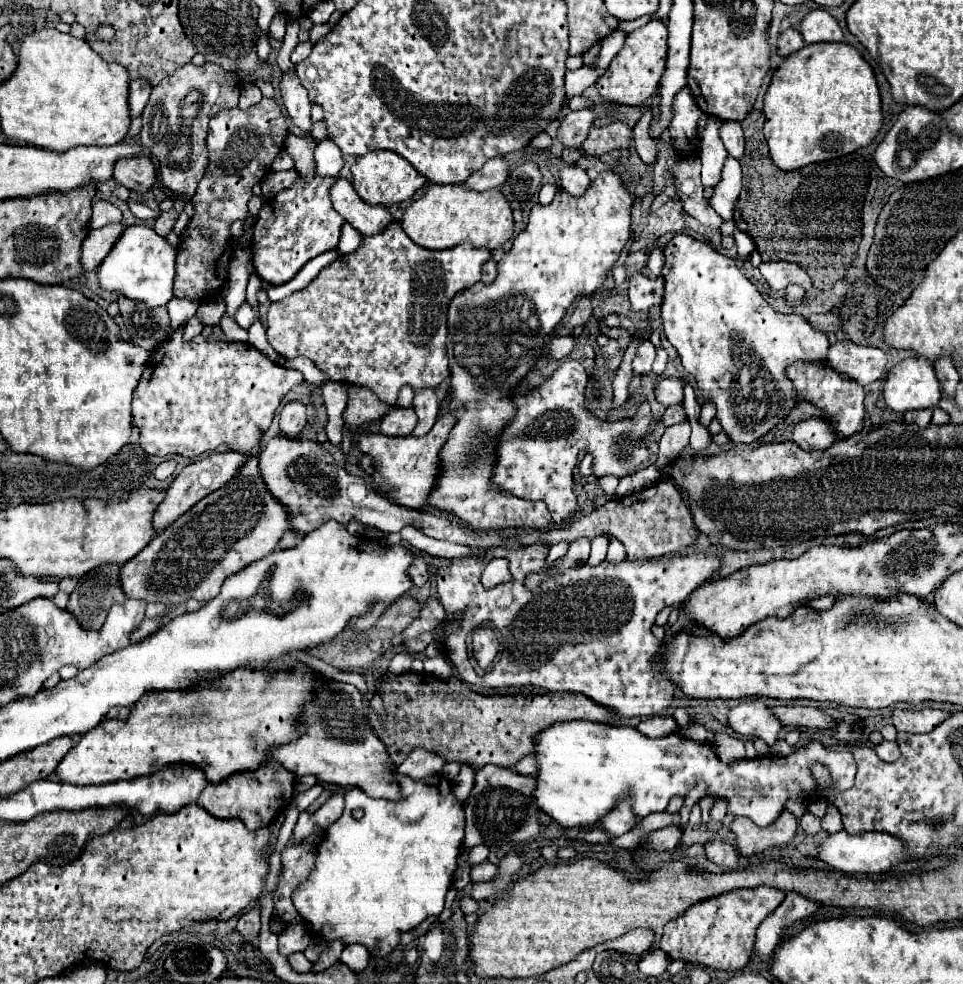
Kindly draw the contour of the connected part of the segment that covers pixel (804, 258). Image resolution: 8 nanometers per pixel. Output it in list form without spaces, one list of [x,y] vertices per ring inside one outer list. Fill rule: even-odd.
[[[758,109],[742,121],[746,155],[740,159],[744,185],[734,209],[736,227],[752,237],[762,261],[800,261],[808,265],[816,289],[832,289],[856,261],[862,219],[866,215],[876,217],[900,185],[868,185],[870,165],[858,153],[856,159],[852,153],[832,161],[810,163],[798,171],[780,171],[770,159],[762,123],[764,113]]]

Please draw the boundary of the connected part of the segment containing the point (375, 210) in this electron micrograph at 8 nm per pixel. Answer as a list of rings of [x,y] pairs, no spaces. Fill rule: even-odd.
[[[336,177],[330,187],[330,197],[334,209],[362,235],[380,233],[390,221],[392,215],[384,205],[370,205],[358,197],[350,181]]]

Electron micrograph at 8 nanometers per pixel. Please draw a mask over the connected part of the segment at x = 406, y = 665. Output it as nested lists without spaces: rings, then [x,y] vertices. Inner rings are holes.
[[[398,653],[390,665],[388,665],[388,671],[386,673],[392,673],[392,675],[400,675],[400,673],[406,673],[410,671],[410,665],[412,665],[412,657],[408,653]]]

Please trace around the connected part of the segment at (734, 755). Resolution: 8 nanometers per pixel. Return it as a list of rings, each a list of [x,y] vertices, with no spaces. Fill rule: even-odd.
[[[726,731],[716,733],[714,749],[716,749],[716,755],[724,763],[732,763],[732,761],[744,757],[744,743],[742,743],[742,739],[738,739],[738,737],[734,737],[734,735],[726,733]]]

